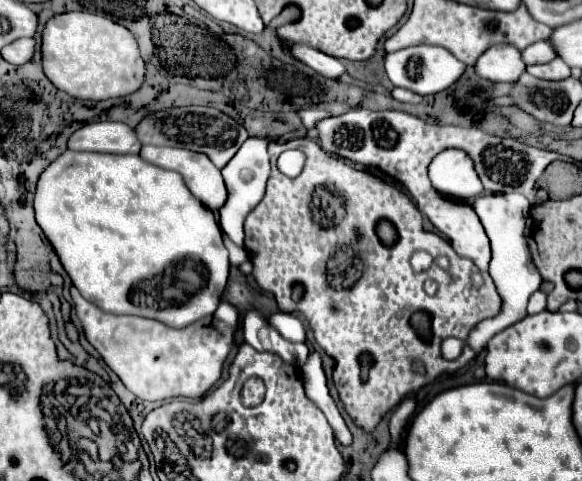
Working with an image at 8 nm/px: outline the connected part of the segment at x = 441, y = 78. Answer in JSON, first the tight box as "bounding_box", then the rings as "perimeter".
{"bounding_box":[385,45,465,95],"perimeter":[[[419,45],[401,49],[385,55],[385,71],[395,87],[409,89],[417,95],[435,95],[439,91],[449,89],[465,71],[465,65],[459,63],[447,49],[435,45]]]}

